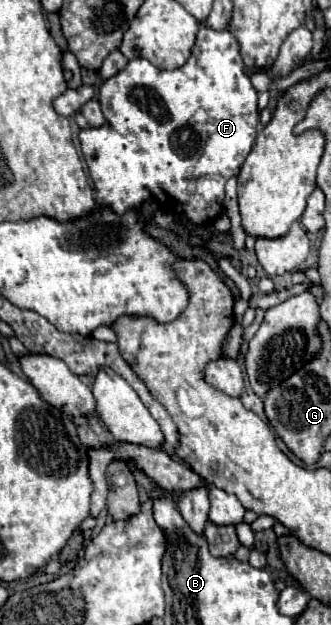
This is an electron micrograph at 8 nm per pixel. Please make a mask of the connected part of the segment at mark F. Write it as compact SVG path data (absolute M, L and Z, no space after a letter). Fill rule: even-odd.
M200 27L198 37L196 37L196 45L192 49L190 59L174 71L160 71L158 67L154 67L148 60L136 58L130 60L124 70L114 77L110 77L108 81L104 81L100 87L100 105L102 113L106 117L106 125L102 125L98 131L80 131L80 143L82 143L82 153L90 171L90 177L94 179L94 187L96 187L96 203L100 207L110 205L114 209L114 213L122 215L126 213L126 209L130 207L140 207L144 199L148 199L150 195L162 199L164 195L164 203L168 203L172 209L182 209L188 219L192 223L204 223L208 219L214 219L222 213L222 201L224 201L224 185L230 177L238 175L246 155L250 153L252 145L254 145L254 135L256 135L256 125L258 125L258 103L256 103L258 95L250 83L250 77L244 73L244 63L242 63L242 55L240 55L240 47L238 47L238 39L234 39L234 35L230 31L214 31L208 27Z

